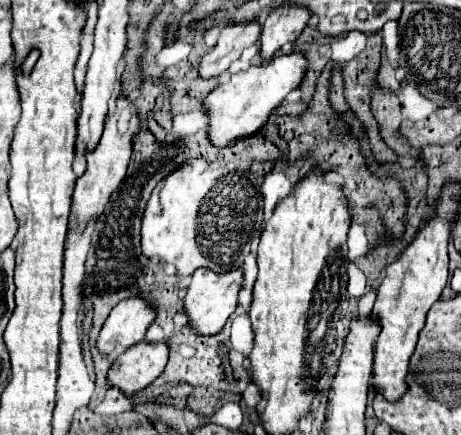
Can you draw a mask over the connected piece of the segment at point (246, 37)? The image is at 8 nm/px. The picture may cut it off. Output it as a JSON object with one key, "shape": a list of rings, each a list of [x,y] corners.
{"shape":[[[250,21],[246,25],[228,25],[218,37],[218,43],[204,55],[200,63],[200,77],[212,79],[226,73],[228,67],[240,59],[242,51],[258,41],[258,33],[258,21]]]}

